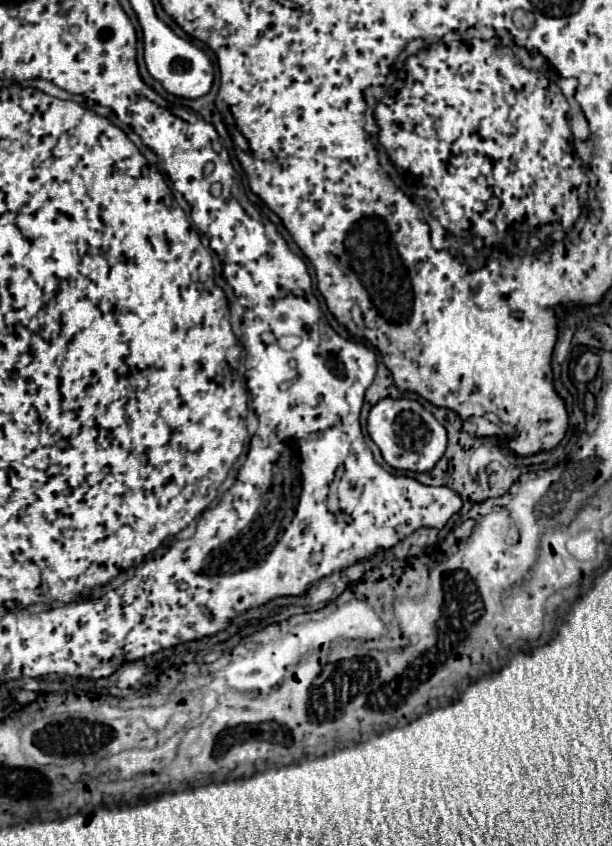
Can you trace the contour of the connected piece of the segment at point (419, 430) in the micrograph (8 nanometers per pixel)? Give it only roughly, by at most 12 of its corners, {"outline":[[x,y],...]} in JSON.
{"outline":[[385,397],[367,419],[383,459],[429,471],[445,427],[411,399]]}

